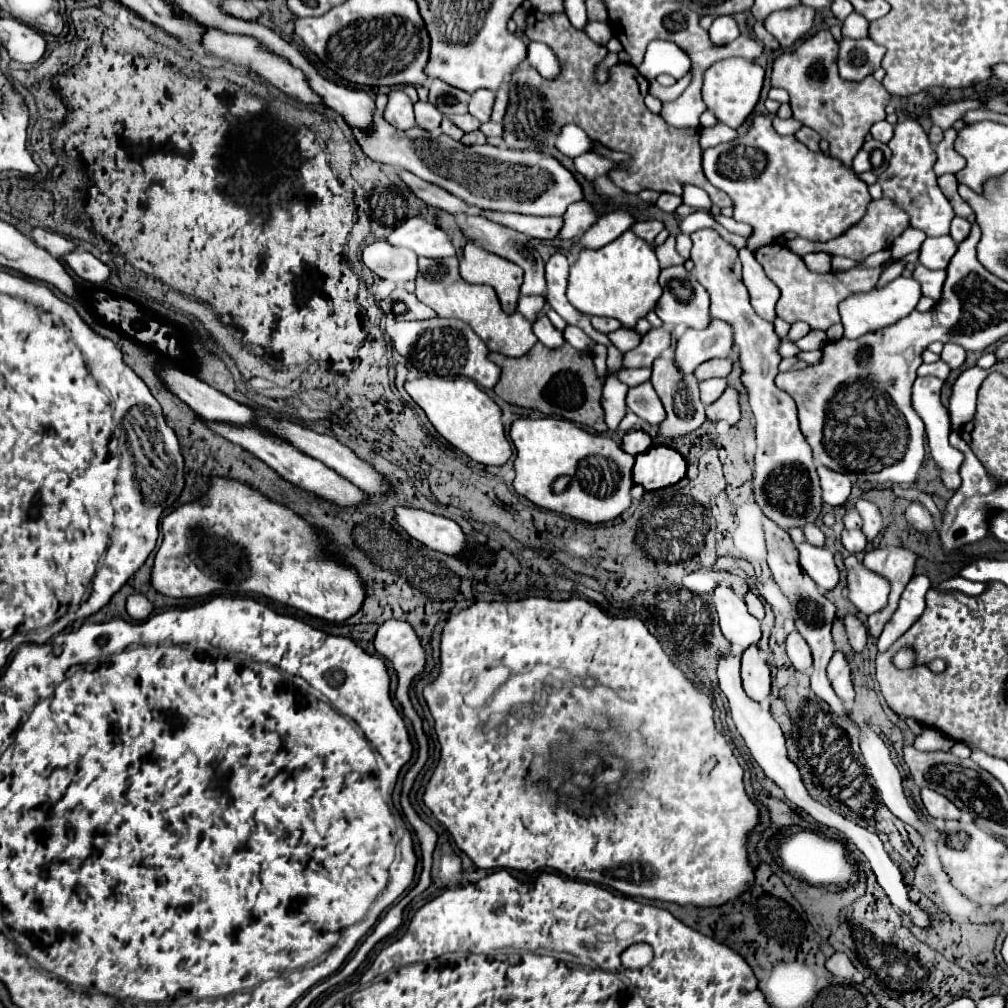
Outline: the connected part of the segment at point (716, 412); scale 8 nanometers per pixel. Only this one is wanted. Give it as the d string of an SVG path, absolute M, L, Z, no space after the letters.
M729 386L723 396L707 406L707 418L721 422L727 420L729 424L737 424L741 420L741 404L739 404L739 392Z

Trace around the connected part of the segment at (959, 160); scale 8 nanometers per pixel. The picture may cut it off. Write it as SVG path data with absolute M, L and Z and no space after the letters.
M951 128L951 130L945 130L945 138L937 144L935 152L937 152L937 162L935 162L935 172L937 176L943 176L947 172L951 174L957 174L959 170L963 170L965 166L965 158L961 154L955 152L953 148L953 142L957 138L957 130Z

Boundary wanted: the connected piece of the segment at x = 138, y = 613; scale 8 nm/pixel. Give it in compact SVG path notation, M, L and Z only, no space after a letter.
M131 594L127 598L127 614L133 620L147 620L151 610L153 610L153 606L151 606L151 602L143 594Z

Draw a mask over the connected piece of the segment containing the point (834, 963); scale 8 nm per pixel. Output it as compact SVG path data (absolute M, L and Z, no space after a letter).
M835 952L831 958L827 958L827 970L837 976L837 978L845 978L845 980L853 980L853 982L863 982L863 974L851 964L847 954Z

